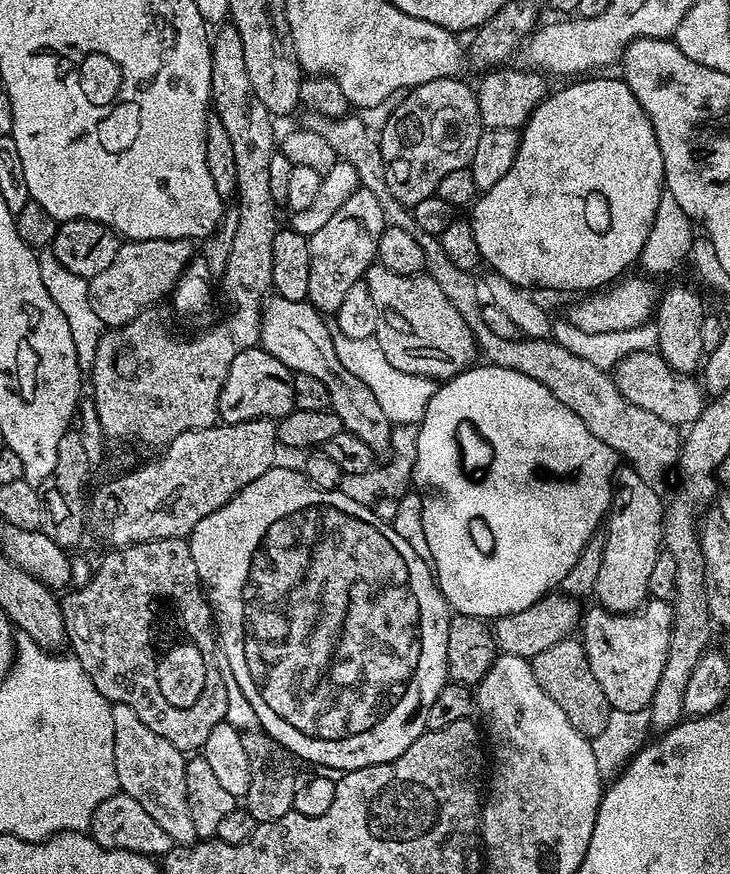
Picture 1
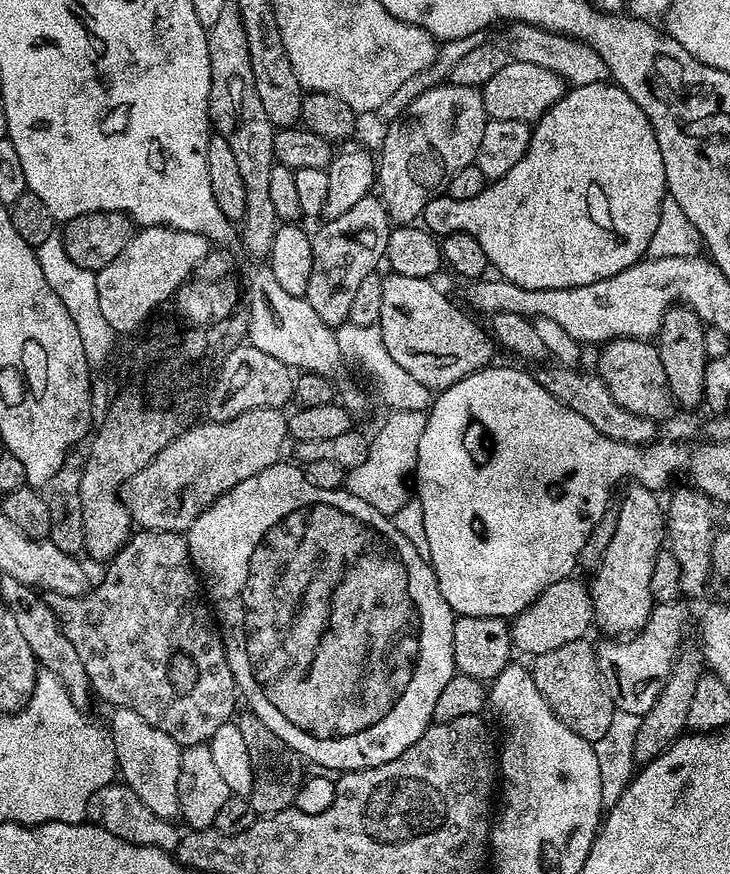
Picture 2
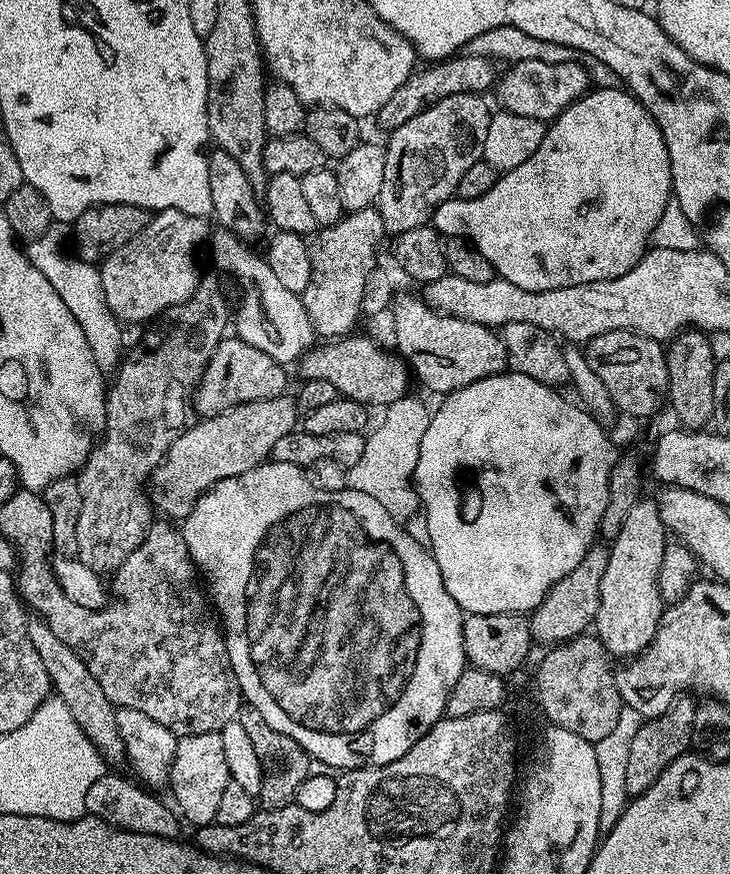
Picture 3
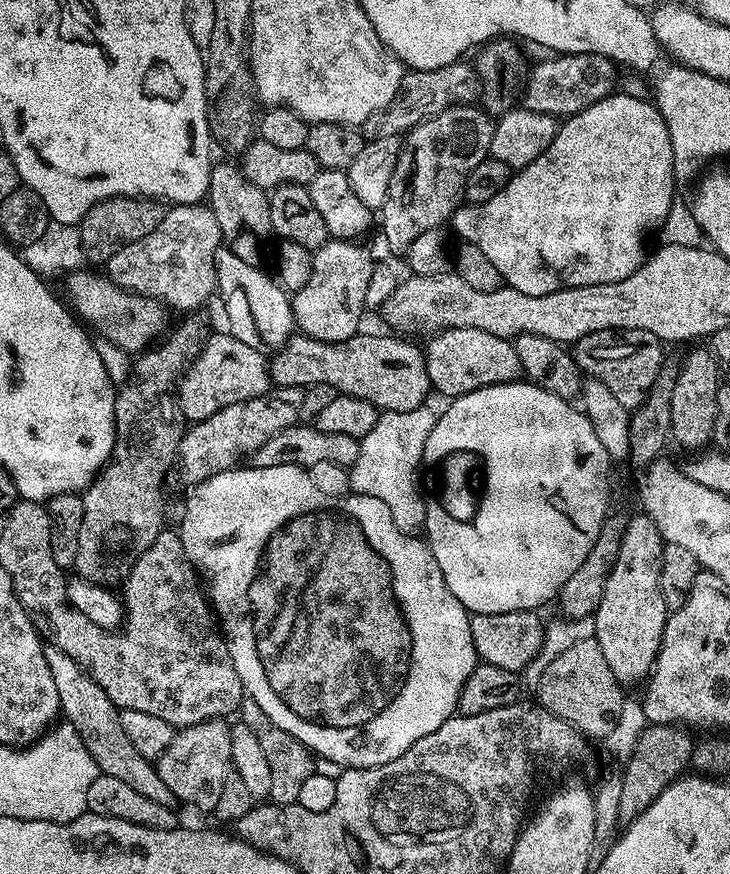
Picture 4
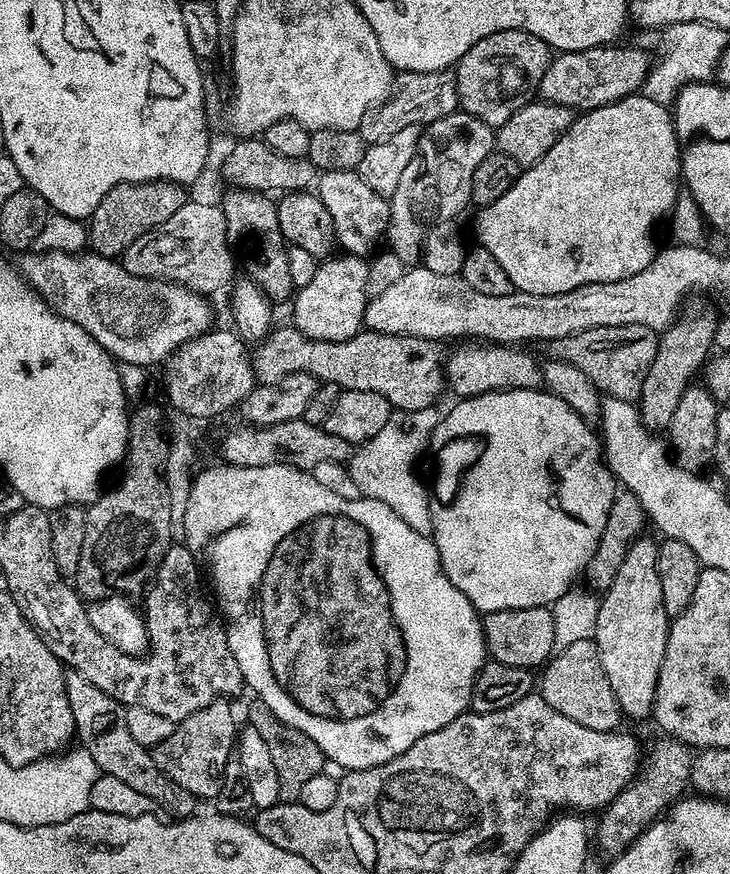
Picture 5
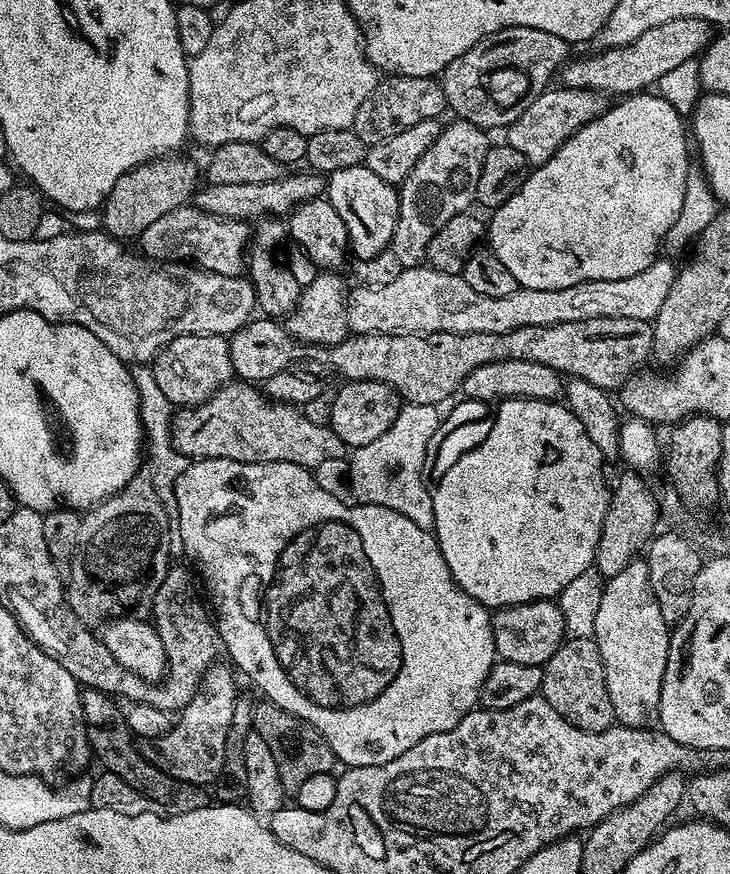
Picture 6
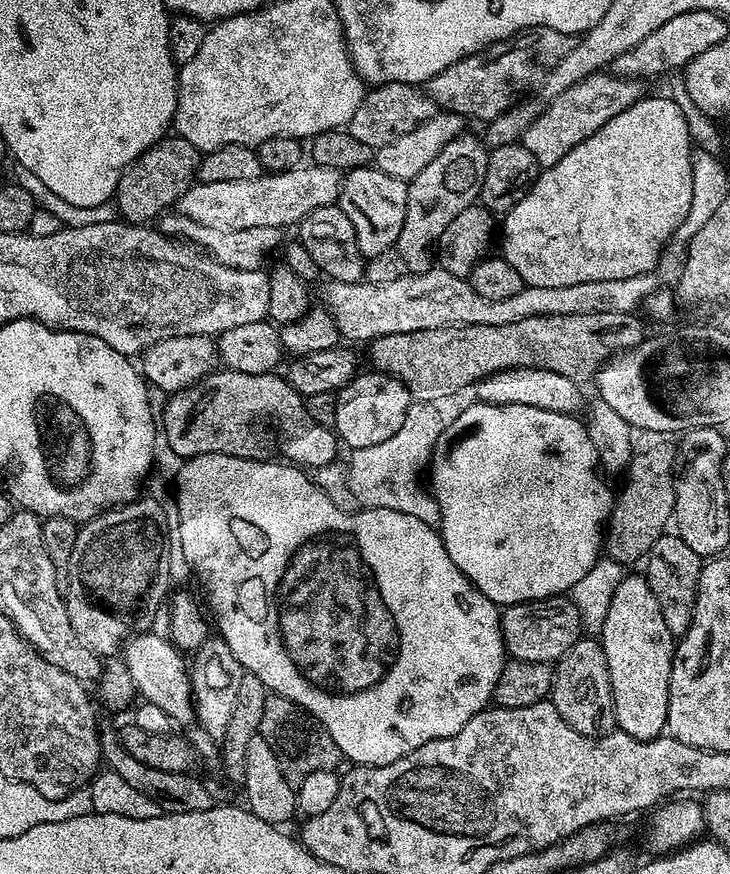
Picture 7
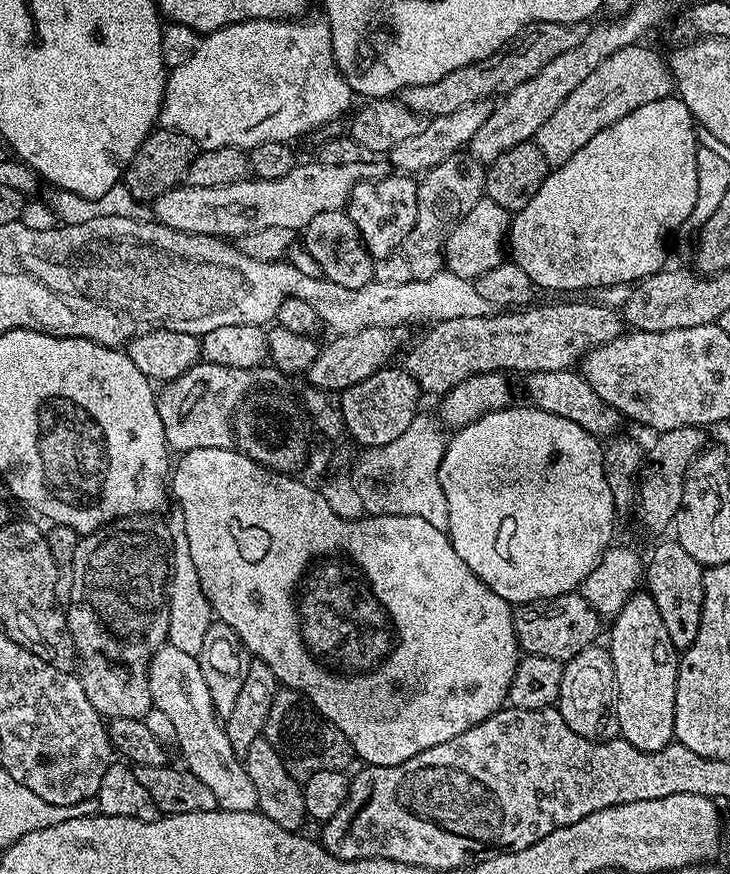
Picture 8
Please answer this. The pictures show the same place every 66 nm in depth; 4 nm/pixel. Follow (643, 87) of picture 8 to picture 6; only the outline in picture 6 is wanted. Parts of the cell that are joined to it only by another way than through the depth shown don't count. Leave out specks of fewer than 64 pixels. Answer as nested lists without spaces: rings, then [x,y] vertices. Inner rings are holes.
[[[565,86],[549,87],[518,118],[506,129],[506,142],[522,158],[526,158],[529,166],[535,166],[546,162],[582,126],[586,126],[594,118],[603,114],[606,107],[606,96],[603,92],[594,89],[576,89]],[[558,87],[558,88],[556,88]]]

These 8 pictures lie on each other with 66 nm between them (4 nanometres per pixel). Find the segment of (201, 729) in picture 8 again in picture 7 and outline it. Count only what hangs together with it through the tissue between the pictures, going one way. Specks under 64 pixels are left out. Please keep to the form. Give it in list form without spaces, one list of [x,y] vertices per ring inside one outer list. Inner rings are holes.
[[[149,630],[129,636],[122,648],[122,663],[128,669],[137,693],[147,703],[162,706],[177,725],[193,723],[194,697],[189,665],[167,635],[155,636],[154,633]]]

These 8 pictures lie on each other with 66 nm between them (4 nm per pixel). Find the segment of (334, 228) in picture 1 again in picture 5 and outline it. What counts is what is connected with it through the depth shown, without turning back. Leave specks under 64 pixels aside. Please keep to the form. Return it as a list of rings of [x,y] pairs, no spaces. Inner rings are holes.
[[[336,254],[319,265],[311,282],[306,282],[291,301],[291,327],[298,329],[306,338],[322,342],[346,342],[364,328],[364,311],[369,302],[366,290],[368,260],[363,256]]]

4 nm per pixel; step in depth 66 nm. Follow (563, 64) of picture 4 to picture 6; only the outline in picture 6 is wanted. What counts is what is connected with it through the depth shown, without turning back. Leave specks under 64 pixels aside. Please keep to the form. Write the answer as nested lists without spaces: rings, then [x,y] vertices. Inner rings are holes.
[[[676,18],[665,25],[654,26],[646,30],[644,34],[626,46],[605,48],[593,52],[588,56],[571,59],[567,61],[560,72],[561,83],[568,88],[594,89],[607,95],[618,94],[617,96],[633,95],[640,91],[651,89],[666,74],[683,62],[695,59],[701,55],[714,38],[714,26],[700,18]]]

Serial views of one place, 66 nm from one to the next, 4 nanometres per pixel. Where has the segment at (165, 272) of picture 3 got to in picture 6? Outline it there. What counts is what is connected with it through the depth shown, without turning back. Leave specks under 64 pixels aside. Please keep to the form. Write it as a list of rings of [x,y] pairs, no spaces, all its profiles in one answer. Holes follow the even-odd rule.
[[[185,206],[170,210],[170,214],[158,218],[158,222],[152,223],[138,237],[138,245],[140,244],[139,251],[149,258],[165,262],[187,262],[206,272],[238,276],[246,268],[249,239],[249,229],[241,221],[224,220],[195,206]]]

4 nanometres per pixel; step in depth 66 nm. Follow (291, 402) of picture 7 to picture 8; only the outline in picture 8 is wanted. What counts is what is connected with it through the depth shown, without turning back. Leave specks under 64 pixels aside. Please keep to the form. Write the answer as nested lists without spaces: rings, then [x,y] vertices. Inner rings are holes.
[[[197,362],[190,370],[186,370],[178,378],[167,381],[163,385],[164,389],[159,389],[156,392],[156,409],[158,410],[158,418],[162,418],[162,430],[164,431],[164,440],[168,444],[169,449],[173,453],[183,454],[190,450],[210,450],[211,448],[230,448],[233,447],[234,437],[232,434],[232,420],[236,416],[236,411],[240,405],[244,403],[247,396],[252,395],[254,390],[276,390],[281,386],[280,383],[285,383],[286,377],[283,372],[279,372],[277,368],[271,366],[261,366],[259,368],[235,368],[234,366],[218,366],[217,364],[209,364],[207,362]]]

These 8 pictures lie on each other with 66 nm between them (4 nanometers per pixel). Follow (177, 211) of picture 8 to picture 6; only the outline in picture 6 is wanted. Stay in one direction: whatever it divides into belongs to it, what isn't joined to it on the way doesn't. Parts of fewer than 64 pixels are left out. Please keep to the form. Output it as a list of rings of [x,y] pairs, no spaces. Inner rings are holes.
[[[305,171],[298,173],[297,176],[288,174],[274,182],[261,182],[250,186],[208,184],[197,191],[194,204],[211,216],[220,216],[224,220],[252,222],[257,218],[284,218],[299,204],[304,204],[307,200],[315,200],[325,191],[325,177]]]

